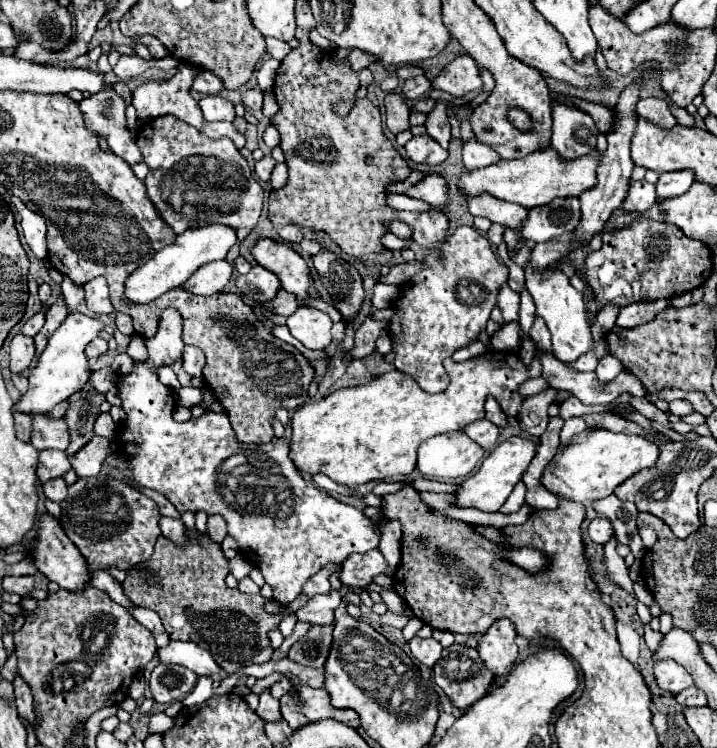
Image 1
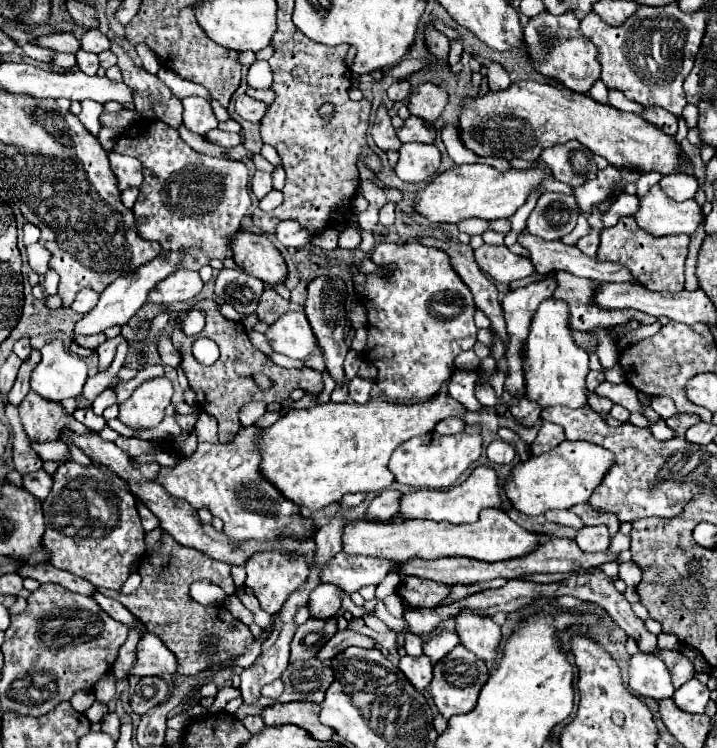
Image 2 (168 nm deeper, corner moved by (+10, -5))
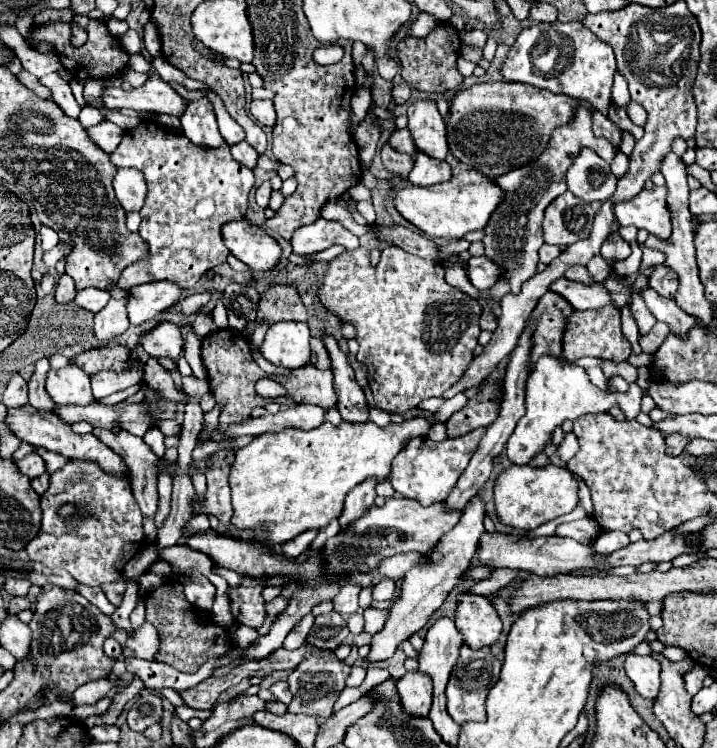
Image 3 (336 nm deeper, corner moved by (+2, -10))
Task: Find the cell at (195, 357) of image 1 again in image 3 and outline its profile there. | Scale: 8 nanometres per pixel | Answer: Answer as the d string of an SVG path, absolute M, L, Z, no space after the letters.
M162 321L158 327L142 335L140 339L140 345L146 349L146 353L150 353L150 357L156 357L156 359L162 359L162 357L178 359L178 355L182 353L182 343L184 341L182 341L180 329L170 321Z

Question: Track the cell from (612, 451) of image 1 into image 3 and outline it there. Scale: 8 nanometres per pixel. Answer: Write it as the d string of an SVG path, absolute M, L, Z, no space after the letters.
M514 465L500 473L494 487L494 503L496 513L502 523L512 525L516 529L536 529L542 523L556 519L560 515L570 513L580 497L578 497L580 479L566 467L546 465L546 467L530 467L530 465Z

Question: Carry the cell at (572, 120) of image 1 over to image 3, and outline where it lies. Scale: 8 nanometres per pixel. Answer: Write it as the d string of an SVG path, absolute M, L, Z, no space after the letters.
M584 147L572 157L572 165L566 175L568 191L586 203L604 201L614 193L616 177L610 171L610 163L598 157L592 149Z

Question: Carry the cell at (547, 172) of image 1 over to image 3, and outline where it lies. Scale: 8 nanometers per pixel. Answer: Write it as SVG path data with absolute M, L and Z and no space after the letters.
M466 169L454 175L450 181L438 185L402 187L394 199L394 205L424 235L442 239L460 239L470 231L484 229L494 211L498 209L498 205L504 201L504 197L506 193L494 183L492 177L482 175L480 171L474 169Z

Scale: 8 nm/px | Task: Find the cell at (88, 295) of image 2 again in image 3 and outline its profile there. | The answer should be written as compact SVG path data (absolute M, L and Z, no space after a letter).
M88 287L86 291L80 291L76 293L76 299L74 303L86 311L92 311L92 313L98 313L106 303L110 301L110 293L104 291L104 289L92 289Z

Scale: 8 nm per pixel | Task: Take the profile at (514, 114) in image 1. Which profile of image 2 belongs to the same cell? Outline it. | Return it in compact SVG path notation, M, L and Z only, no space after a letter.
M532 80L514 82L506 90L488 90L482 96L474 94L462 100L458 132L462 144L476 156L484 158L526 158L534 162L540 158L544 148L566 144L570 140L578 140L582 146L598 156L604 156L614 166L638 168L644 174L652 170L672 174L678 170L680 158L686 158L672 136L666 136L638 114L598 104L590 96L568 88Z

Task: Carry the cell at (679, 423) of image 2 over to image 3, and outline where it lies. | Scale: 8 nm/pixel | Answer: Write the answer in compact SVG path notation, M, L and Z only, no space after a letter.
M672 433L666 437L666 453L668 455L680 455L684 451L684 447L688 445L688 437L680 435L680 433Z

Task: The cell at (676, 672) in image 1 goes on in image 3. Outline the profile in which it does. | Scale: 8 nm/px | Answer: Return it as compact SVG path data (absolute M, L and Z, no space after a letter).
M628 655L626 657L626 673L632 679L636 691L644 699L656 699L660 691L660 667L658 661L652 657L638 657L638 655Z

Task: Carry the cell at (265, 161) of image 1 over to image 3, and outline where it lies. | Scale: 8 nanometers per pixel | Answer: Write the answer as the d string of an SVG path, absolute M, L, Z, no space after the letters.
M264 181L264 183L256 189L256 203L258 203L262 209L268 207L270 195L272 195L272 185L270 185L270 181Z

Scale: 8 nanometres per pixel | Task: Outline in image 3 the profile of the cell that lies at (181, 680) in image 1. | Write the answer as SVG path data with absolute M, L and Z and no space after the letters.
M142 689L138 699L128 711L128 725L132 731L144 731L146 727L158 723L162 719L162 697L152 689Z

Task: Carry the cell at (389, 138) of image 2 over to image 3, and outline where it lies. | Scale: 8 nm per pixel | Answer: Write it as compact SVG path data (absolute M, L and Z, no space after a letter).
M386 143L380 151L382 155L382 161L384 161L384 167L394 173L394 175L402 175L404 179L408 177L412 165L414 165L414 157L412 155L406 155L406 153L400 153L400 151L394 151L390 149L390 143Z

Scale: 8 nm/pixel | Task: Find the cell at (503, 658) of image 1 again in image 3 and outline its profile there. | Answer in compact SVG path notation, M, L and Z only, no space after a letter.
M462 593L458 599L454 623L464 635L464 643L472 649L494 645L502 633L502 621L494 605L482 595Z

